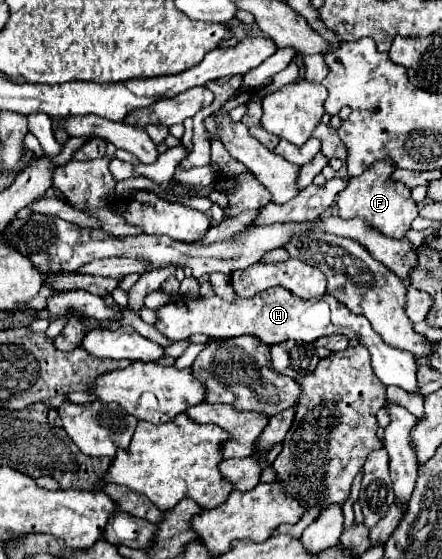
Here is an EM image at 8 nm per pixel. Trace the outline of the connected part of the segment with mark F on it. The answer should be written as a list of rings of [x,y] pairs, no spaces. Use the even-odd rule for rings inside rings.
[[[382,160],[376,162],[374,166],[370,166],[370,170],[366,170],[364,174],[360,174],[358,178],[350,178],[348,186],[338,194],[338,216],[340,218],[364,218],[374,230],[382,232],[384,236],[390,238],[404,238],[406,232],[410,230],[412,220],[418,216],[418,204],[410,198],[410,188],[406,188],[400,182],[392,182],[390,174],[392,174],[394,166],[390,160]]]

